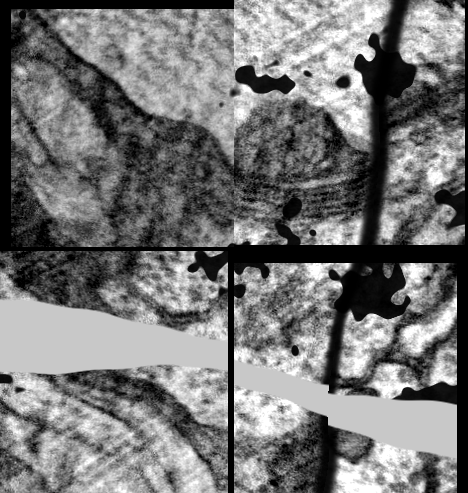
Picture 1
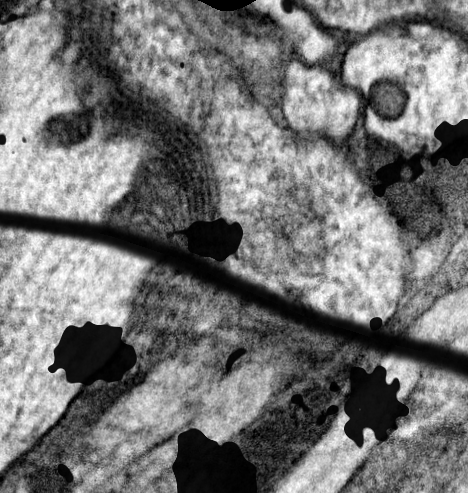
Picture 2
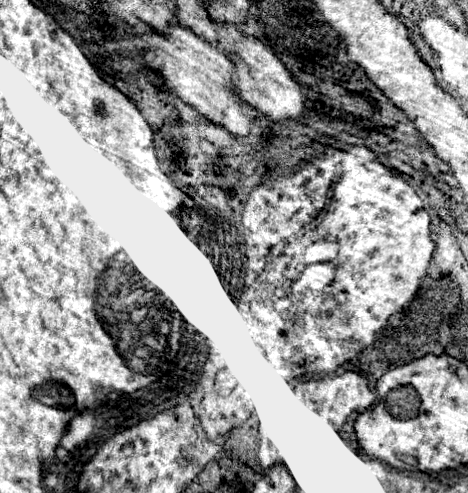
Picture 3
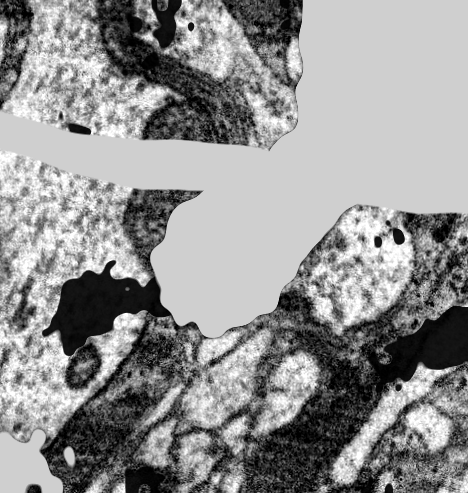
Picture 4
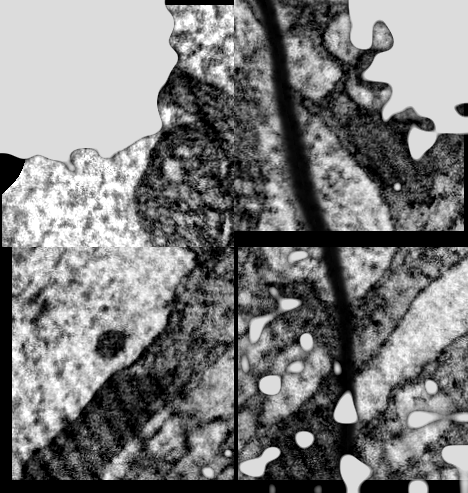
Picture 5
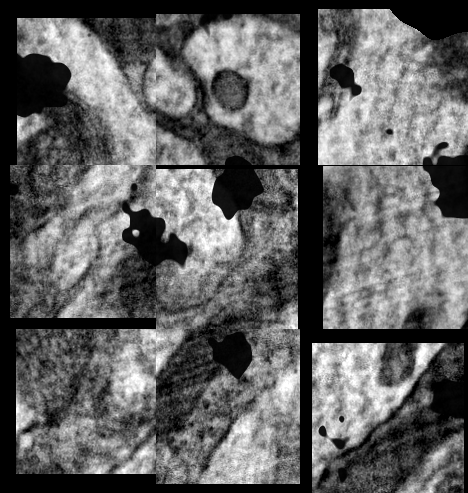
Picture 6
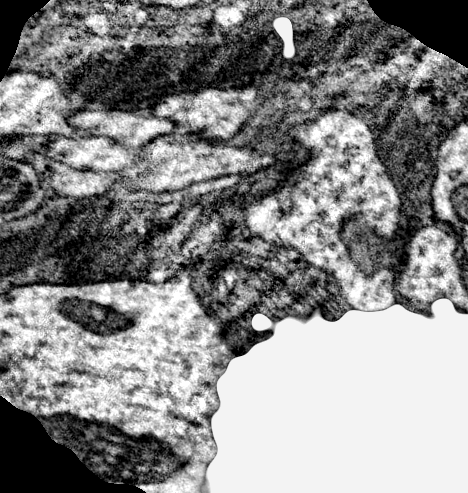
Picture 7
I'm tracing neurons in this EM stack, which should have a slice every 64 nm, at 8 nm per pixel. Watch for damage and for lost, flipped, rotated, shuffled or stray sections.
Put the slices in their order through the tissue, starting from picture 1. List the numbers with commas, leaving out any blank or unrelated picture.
1, 2, 3, 5, 4, 6, 7

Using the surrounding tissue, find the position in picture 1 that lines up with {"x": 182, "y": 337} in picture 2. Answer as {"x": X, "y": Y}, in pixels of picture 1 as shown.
{"x": 146, "y": 177}

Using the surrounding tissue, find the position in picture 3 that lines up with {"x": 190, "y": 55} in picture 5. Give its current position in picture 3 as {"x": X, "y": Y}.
{"x": 145, "y": 441}

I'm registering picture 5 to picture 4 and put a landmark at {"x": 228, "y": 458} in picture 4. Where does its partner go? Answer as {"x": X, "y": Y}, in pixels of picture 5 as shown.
{"x": 252, "y": 436}

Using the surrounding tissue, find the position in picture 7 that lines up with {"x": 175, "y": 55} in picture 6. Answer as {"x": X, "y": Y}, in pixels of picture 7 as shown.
{"x": 464, "y": 267}

